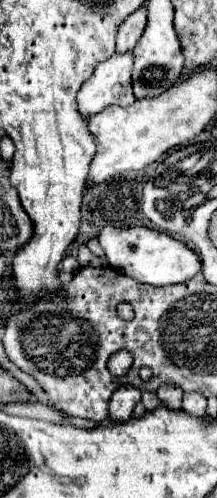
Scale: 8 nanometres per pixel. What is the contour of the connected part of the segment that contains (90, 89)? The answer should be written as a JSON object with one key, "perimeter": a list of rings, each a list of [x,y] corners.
{"perimeter":[[[127,51],[125,55],[115,53],[113,57],[101,61],[95,67],[91,79],[87,79],[77,93],[79,113],[95,115],[109,105],[131,105],[135,101],[131,87],[131,69],[133,51]]]}

